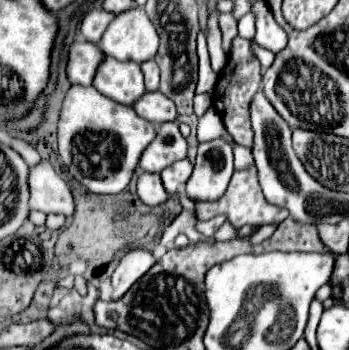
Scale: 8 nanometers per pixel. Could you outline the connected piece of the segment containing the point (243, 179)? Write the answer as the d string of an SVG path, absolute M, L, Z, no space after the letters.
M251 168L249 170L235 170L227 192L219 200L197 202L197 218L199 220L209 220L209 218L219 216L219 214L225 214L235 228L241 228L245 224L259 224L259 226L273 224L273 222L279 224L281 220L285 220L289 216L289 212L285 208L279 208L279 206L269 204L265 200L263 192L261 192L261 186L259 186L259 180L257 180L257 170L251 170Z

